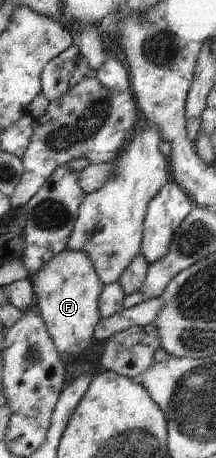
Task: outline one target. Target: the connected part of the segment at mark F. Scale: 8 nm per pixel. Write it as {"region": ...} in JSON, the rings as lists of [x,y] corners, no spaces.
{"region":[[[66,248],[27,278],[36,294],[35,306],[59,354],[77,355],[87,348],[94,338],[95,326],[101,319],[99,301],[104,287],[87,254]]]}

